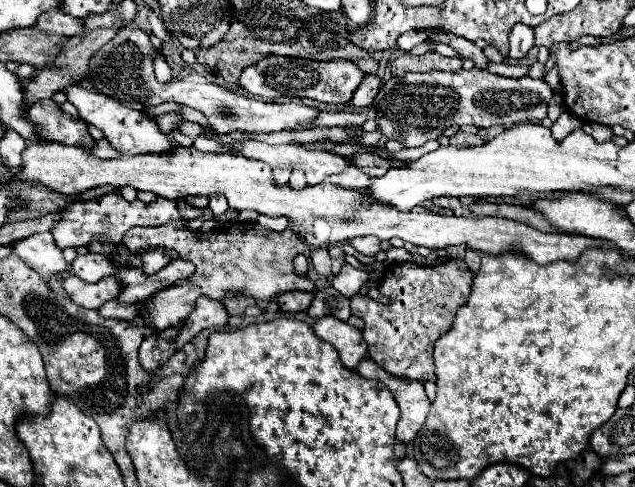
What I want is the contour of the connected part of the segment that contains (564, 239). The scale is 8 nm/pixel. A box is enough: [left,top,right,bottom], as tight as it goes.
[17,143,619,265]

